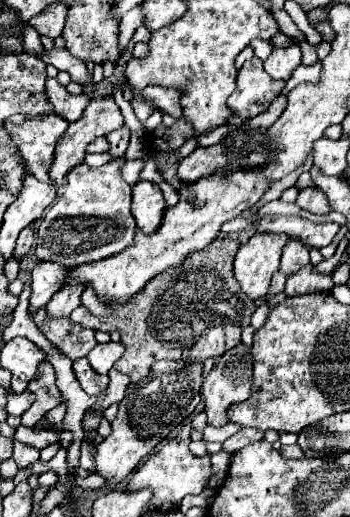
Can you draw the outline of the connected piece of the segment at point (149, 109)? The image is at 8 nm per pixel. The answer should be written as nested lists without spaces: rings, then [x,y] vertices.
[[[135,98],[135,102],[133,102],[133,110],[135,110],[135,116],[141,120],[141,122],[145,122],[151,114],[153,114],[153,110],[155,110],[155,106],[151,106],[149,102],[143,102],[141,98]]]

